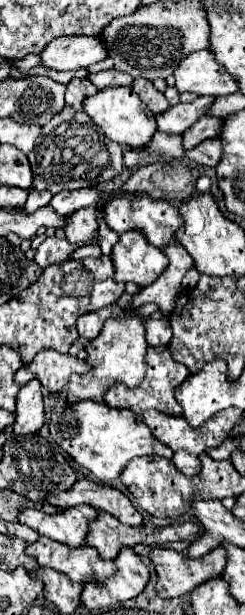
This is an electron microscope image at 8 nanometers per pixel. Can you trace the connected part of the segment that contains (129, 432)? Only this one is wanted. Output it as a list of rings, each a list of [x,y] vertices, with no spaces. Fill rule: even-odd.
[[[80,401],[78,405],[68,405],[66,409],[54,411],[50,417],[50,435],[52,439],[82,467],[86,467],[96,479],[100,479],[102,483],[110,483],[114,479],[120,477],[122,469],[126,469],[126,465],[134,459],[134,457],[142,457],[142,455],[160,455],[168,461],[172,461],[172,449],[166,447],[164,443],[160,443],[150,429],[140,423],[134,413],[130,411],[118,411],[118,409],[110,409],[106,403],[96,403],[96,401]]]

